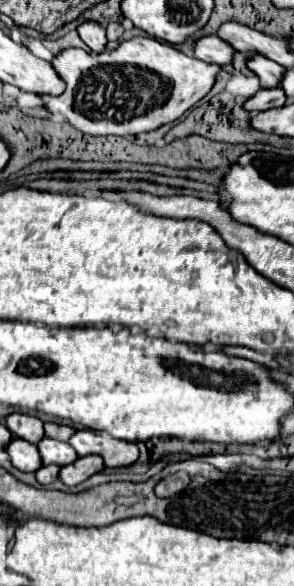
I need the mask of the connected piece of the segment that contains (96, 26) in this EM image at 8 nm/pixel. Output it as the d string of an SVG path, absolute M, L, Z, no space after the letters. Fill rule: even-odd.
M84 21L80 27L78 27L78 35L80 39L94 51L94 53L100 53L104 51L108 39L106 39L106 33L104 33L104 27L98 23L98 21Z

